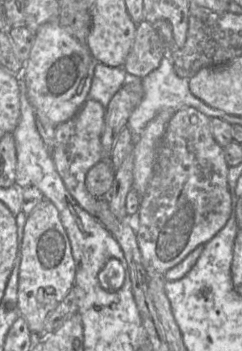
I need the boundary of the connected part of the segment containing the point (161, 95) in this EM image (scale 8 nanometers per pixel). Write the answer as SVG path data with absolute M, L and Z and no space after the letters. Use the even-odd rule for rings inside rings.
M165 56L159 67L141 79L144 96L139 105L132 111L127 127L134 136L139 136L146 125L161 111L177 112L183 108L195 108L209 118L215 117L224 120L225 112L212 108L199 98L195 97L189 89L189 79L180 78L173 66L170 56Z

